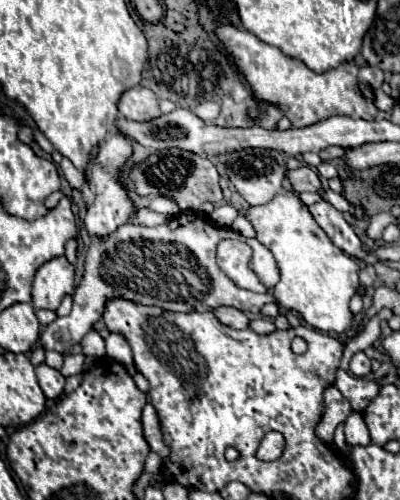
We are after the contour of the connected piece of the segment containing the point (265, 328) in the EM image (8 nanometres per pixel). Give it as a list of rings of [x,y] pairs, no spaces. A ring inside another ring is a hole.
[[[253,319],[253,321],[249,321],[249,327],[259,335],[267,335],[275,329],[275,325],[269,323],[269,319]]]

